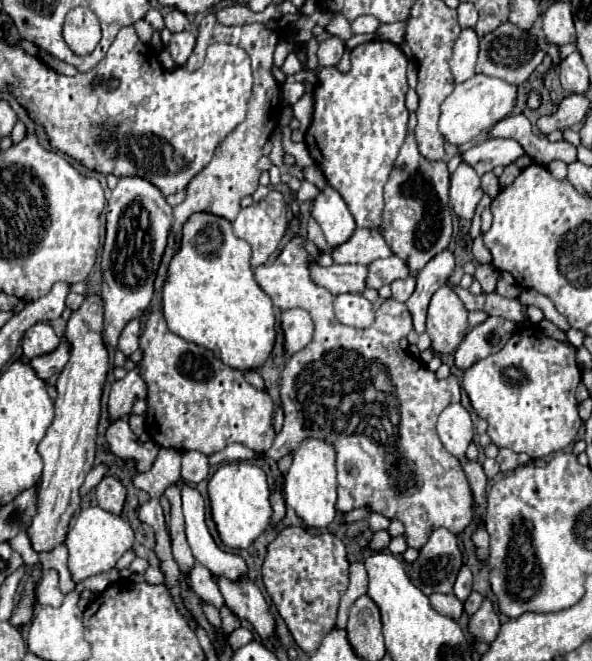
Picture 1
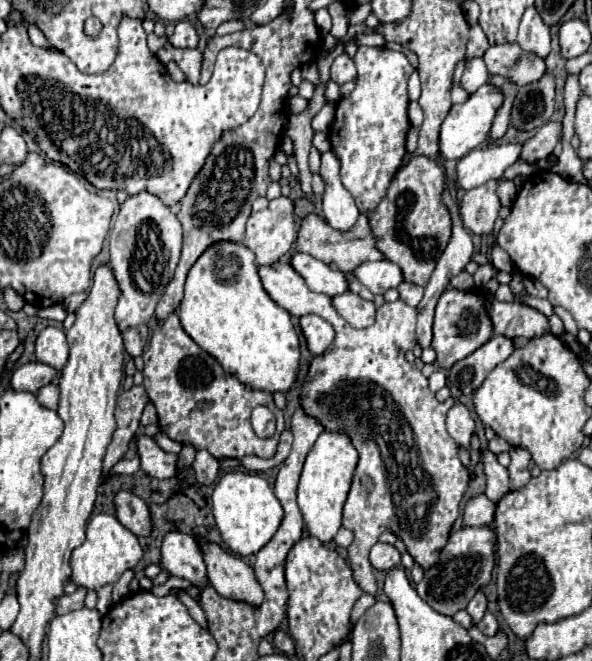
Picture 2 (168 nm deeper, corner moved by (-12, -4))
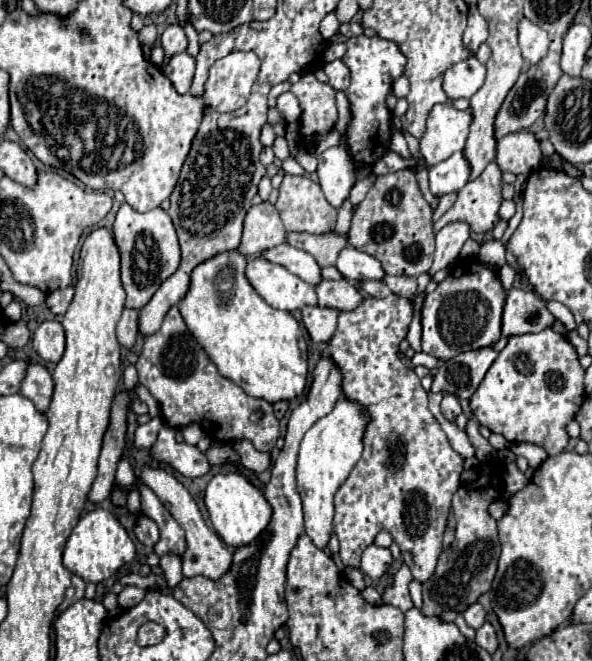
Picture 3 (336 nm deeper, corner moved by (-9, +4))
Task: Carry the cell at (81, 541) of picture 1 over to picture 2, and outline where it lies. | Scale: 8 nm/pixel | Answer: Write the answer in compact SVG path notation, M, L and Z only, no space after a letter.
M96 514L90 518L86 526L86 540L82 546L74 548L70 558L72 568L72 582L76 586L84 586L88 590L100 590L104 584L114 584L124 570L134 568L142 558L142 548L138 538L124 528L116 516L110 514Z

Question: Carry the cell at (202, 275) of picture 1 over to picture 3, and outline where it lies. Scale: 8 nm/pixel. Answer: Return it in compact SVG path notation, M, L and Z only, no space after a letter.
M239 250L221 252L201 262L191 272L191 284L185 298L179 302L179 312L193 334L193 338L205 348L209 358L215 362L221 376L241 386L249 396L265 398L267 402L291 400L299 396L307 382L307 344L303 340L297 320L283 310L269 306L249 284L245 276L247 260Z

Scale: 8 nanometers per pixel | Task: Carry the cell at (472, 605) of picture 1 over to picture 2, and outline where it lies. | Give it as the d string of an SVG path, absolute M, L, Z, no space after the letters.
M486 612L486 614L484 614L484 620L478 624L478 630L480 630L484 636L494 636L494 634L498 632L498 622L496 622L496 618L494 618L490 612Z

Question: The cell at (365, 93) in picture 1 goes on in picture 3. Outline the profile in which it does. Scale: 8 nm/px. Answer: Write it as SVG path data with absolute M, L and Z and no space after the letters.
M357 36L357 38L347 40L347 52L343 56L343 62L351 70L351 84L345 90L349 98L349 110L351 110L351 120L345 132L347 148L355 164L373 166L389 150L393 114L387 108L387 94L393 82L399 76L403 76L407 58L393 40Z

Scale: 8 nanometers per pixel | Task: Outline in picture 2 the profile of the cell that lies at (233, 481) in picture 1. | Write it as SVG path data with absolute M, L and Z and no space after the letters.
M228 472L220 478L212 492L212 514L224 544L240 556L256 554L276 534L284 516L268 482L258 474L248 472Z

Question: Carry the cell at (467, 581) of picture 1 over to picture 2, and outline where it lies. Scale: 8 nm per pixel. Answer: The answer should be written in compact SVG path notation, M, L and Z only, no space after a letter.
M476 592L476 596L472 598L472 602L468 604L466 612L472 616L472 624L474 624L474 626L482 620L482 616L486 614L486 598L484 598L482 592Z

